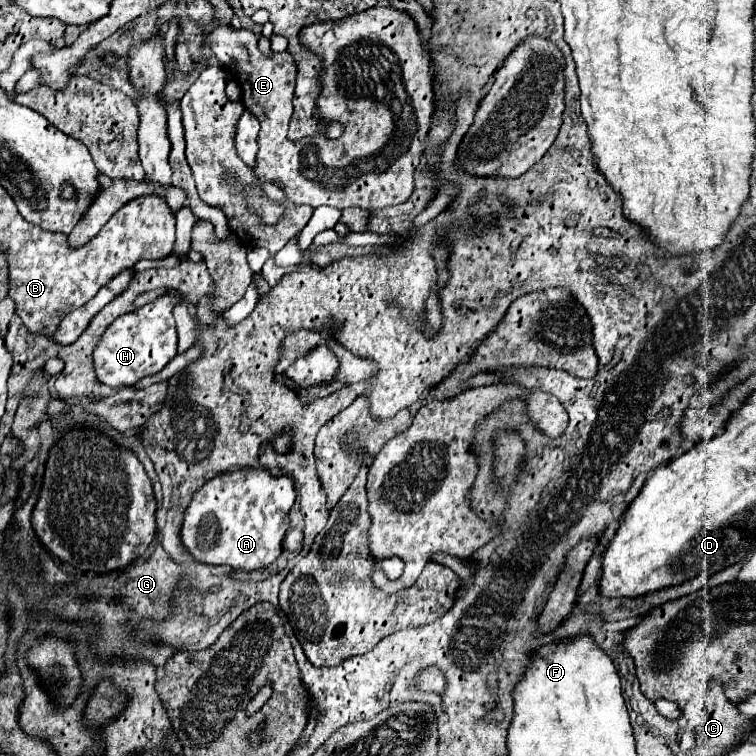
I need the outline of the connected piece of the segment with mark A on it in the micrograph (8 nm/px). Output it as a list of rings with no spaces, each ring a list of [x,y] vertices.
[[[245,469],[215,475],[197,489],[185,507],[181,539],[189,553],[207,565],[253,571],[271,565],[281,553],[281,541],[289,527],[289,509],[295,489],[289,477],[271,477],[265,469]]]

